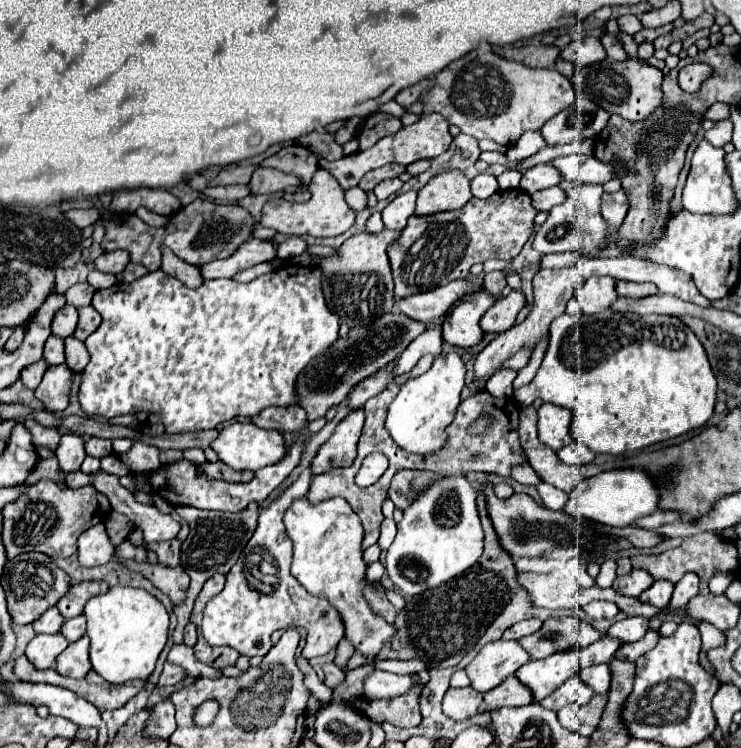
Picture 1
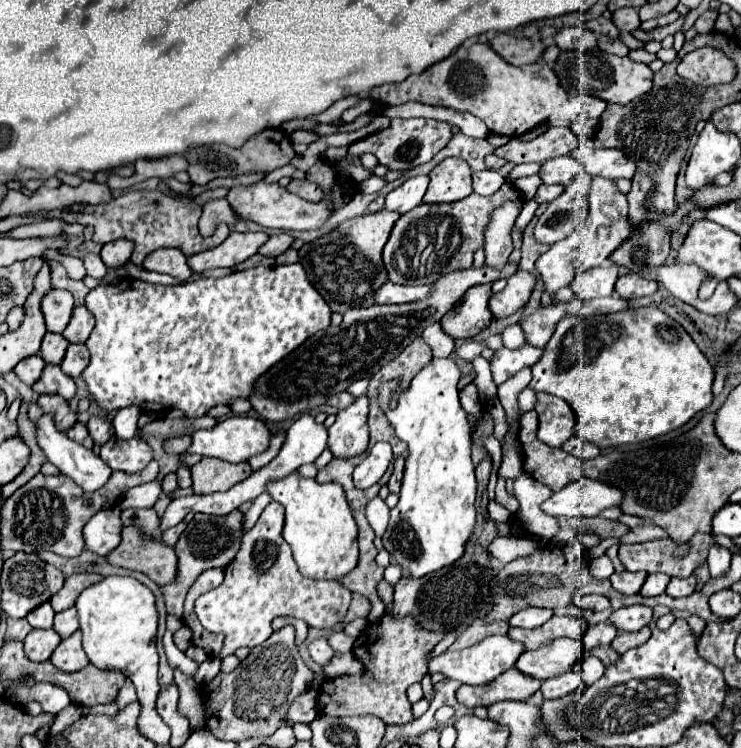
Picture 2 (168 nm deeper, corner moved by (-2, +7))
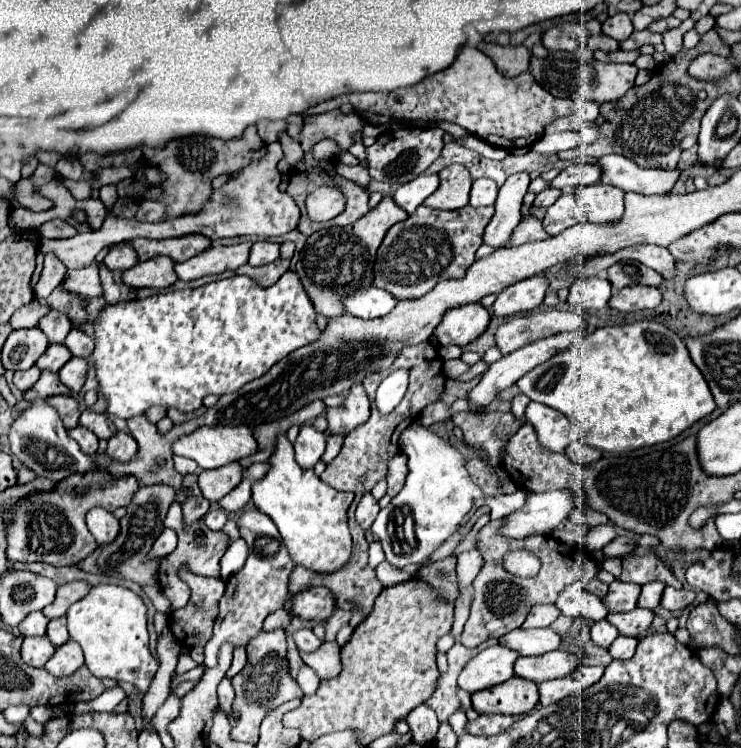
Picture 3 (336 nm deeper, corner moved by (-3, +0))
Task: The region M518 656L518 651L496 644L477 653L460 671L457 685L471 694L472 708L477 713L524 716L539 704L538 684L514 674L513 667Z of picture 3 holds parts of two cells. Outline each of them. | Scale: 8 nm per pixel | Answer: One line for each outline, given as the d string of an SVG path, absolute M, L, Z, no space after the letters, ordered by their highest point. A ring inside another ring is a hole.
M499 644L480 651L460 671L457 678L459 689L472 694L512 678L518 656L518 651Z
M513 676L495 687L472 693L471 704L479 714L524 716L539 704L538 684Z

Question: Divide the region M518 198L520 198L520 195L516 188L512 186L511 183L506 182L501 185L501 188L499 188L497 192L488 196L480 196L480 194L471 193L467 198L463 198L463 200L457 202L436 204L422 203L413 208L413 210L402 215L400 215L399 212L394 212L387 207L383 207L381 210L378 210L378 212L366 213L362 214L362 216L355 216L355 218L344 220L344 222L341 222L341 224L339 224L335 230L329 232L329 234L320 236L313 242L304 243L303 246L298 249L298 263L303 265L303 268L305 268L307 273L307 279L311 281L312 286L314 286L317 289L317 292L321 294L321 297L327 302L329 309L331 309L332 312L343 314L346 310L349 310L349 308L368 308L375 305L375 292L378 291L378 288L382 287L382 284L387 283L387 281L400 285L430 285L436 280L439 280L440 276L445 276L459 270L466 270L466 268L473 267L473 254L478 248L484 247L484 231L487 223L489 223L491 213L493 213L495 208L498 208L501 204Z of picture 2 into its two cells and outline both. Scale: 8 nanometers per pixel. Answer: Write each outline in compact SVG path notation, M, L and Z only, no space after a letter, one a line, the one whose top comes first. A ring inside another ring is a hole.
M506 182L488 196L471 193L451 203L422 203L400 215L383 247L382 260L388 282L400 285L430 285L440 276L473 267L473 254L484 247L484 231L491 213L501 204L520 198L516 188Z
M383 207L378 212L344 220L329 234L304 243L298 249L298 263L303 265L307 279L332 312L343 314L349 308L368 308L375 305L375 292L388 281L382 260L383 247L399 218L399 212Z

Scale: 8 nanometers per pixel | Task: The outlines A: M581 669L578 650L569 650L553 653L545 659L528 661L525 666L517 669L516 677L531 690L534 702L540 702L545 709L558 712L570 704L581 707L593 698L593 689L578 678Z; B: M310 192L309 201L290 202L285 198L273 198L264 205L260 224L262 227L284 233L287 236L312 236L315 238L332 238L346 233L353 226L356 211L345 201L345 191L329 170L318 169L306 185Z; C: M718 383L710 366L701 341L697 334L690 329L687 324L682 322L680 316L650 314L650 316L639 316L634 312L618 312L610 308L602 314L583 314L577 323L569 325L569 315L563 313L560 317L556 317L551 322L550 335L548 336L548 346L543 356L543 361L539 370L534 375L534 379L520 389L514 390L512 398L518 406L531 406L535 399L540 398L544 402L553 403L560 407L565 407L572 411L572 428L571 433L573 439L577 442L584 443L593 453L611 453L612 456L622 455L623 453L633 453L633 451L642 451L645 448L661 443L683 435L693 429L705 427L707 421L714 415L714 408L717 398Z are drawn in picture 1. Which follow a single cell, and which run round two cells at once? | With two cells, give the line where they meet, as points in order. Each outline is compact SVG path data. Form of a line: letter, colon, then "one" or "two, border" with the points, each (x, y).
A: two, border (577, 676), (569, 677), (539, 701)
B: one
C: one

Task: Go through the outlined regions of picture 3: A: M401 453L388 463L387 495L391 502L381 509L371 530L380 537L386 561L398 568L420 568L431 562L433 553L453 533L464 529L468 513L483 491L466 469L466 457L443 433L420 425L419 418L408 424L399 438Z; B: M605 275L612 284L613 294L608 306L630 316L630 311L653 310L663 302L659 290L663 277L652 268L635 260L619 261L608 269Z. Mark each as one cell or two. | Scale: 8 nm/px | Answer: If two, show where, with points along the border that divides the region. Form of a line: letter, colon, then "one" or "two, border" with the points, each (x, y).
A: two, border (401, 452), (406, 455), (407, 475), (400, 490), (393, 498)
B: two, border (658, 287), (643, 283), (630, 284), (613, 290)

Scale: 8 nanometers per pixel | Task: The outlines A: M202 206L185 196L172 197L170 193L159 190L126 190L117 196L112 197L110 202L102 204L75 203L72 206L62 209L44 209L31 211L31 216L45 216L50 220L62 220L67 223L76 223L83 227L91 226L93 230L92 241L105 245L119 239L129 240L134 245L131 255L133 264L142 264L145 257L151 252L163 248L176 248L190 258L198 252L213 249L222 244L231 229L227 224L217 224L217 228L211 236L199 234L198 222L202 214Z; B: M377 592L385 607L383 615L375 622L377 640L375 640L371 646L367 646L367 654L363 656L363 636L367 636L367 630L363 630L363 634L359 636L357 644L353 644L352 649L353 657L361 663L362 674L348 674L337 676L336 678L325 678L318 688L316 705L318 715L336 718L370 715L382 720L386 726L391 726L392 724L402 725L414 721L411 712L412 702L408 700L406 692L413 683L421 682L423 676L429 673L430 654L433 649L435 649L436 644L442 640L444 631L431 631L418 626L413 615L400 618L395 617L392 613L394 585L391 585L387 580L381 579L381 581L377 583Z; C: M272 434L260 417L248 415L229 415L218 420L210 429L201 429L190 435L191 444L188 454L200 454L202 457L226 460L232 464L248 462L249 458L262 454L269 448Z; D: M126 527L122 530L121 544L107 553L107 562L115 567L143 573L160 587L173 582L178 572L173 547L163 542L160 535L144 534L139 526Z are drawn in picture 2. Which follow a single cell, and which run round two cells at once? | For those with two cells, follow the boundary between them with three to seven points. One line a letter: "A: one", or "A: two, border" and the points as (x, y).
A: one
B: one
C: one
D: one

